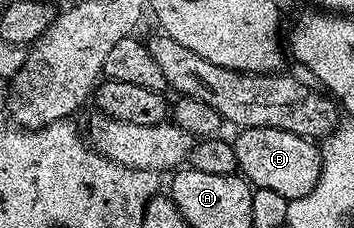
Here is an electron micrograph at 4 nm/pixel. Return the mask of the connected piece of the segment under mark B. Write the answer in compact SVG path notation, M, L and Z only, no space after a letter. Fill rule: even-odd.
M282 128L241 129L237 134L232 142L234 156L238 156L236 169L255 189L270 188L270 192L279 192L291 200L306 196L318 184L323 159L313 139L282 132Z

